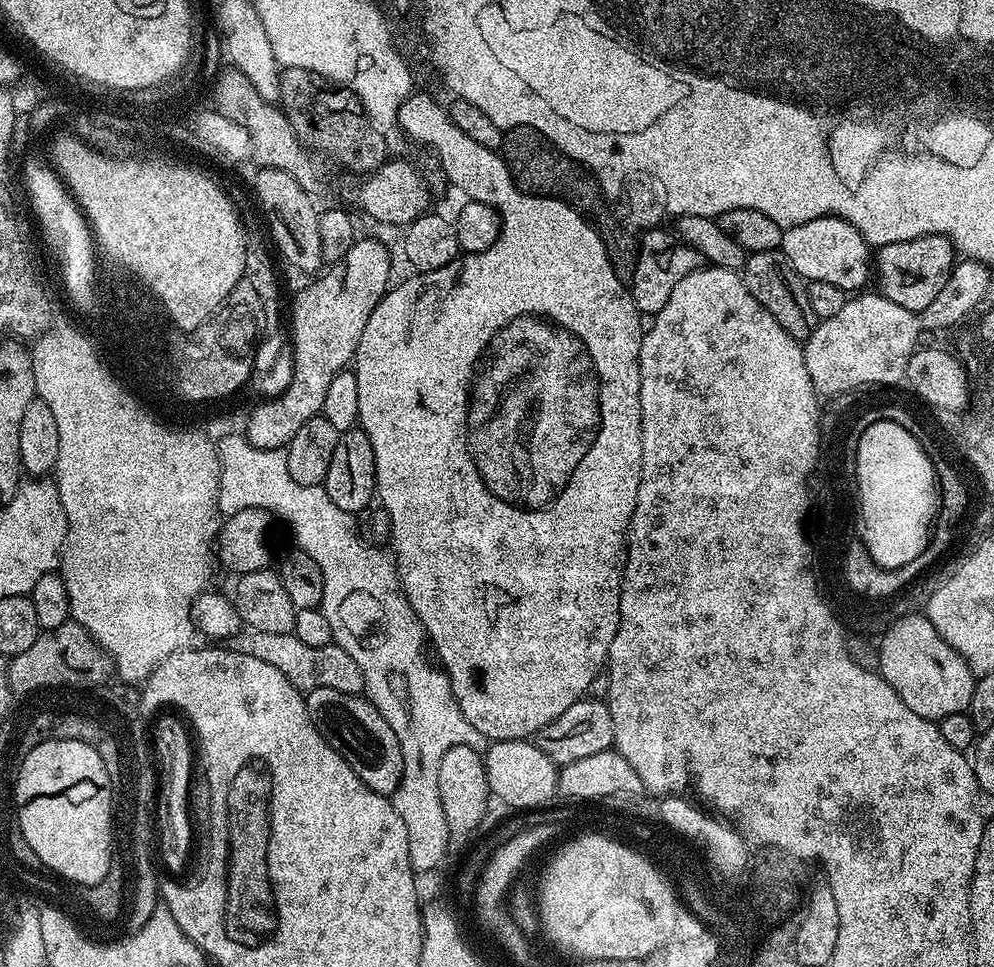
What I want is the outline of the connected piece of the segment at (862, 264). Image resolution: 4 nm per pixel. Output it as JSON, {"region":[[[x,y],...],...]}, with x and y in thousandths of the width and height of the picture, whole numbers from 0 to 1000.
{"region":[[[828,223],[788,237],[784,259],[810,292],[835,292],[848,302],[861,304],[879,281],[879,261],[867,241],[845,223]]]}

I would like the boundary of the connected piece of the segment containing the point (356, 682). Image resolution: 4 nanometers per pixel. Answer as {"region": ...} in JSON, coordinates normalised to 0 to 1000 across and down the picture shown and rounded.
{"region":[[[245,651],[236,659],[236,669],[242,674],[251,674],[256,680],[264,680],[264,685],[272,685],[276,693],[284,693],[288,701],[303,717],[315,716],[317,711],[331,711],[344,714],[344,718],[363,719],[366,716],[366,702],[364,693],[360,693],[360,685],[348,676],[339,666],[332,665],[328,668],[308,668],[293,654],[288,656],[268,656]]]}

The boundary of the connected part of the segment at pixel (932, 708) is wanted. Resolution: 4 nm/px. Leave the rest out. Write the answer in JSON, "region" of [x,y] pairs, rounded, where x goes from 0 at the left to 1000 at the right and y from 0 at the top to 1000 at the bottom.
{"region":[[[930,635],[909,637],[890,651],[889,659],[885,662],[883,694],[891,705],[895,705],[895,709],[899,709],[903,722],[907,722],[907,726],[911,726],[911,730],[915,730],[920,738],[928,738],[928,743],[939,747],[944,747],[956,738],[973,736],[976,722],[980,722],[980,709],[984,702],[982,696],[976,693],[976,689],[968,680],[968,676],[964,676],[964,672],[960,672],[960,668],[956,668],[956,664],[952,664],[948,656],[944,656],[944,651]]]}

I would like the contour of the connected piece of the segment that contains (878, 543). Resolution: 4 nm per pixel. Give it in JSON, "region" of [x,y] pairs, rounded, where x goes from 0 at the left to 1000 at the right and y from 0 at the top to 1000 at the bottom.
{"region":[[[896,436],[876,437],[874,443],[867,448],[864,457],[860,461],[861,471],[865,473],[865,506],[867,507],[867,556],[873,557],[871,564],[875,577],[888,588],[903,587],[911,585],[915,581],[915,576],[922,577],[922,571],[926,564],[926,554],[930,550],[932,544],[932,536],[934,534],[944,534],[944,491],[939,484],[937,474],[935,474],[930,464],[927,463],[925,456],[919,454],[915,445],[911,445],[908,441],[898,438]]]}

